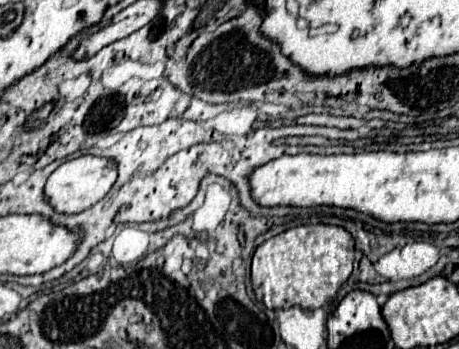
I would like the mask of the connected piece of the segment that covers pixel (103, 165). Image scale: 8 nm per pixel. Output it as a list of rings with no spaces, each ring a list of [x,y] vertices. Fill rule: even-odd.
[[[86,154],[60,164],[48,178],[44,192],[48,202],[54,206],[54,210],[62,214],[76,214],[90,208],[98,200],[102,200],[108,194],[108,190],[114,186],[116,176],[118,176],[118,170],[114,166],[114,160]]]

